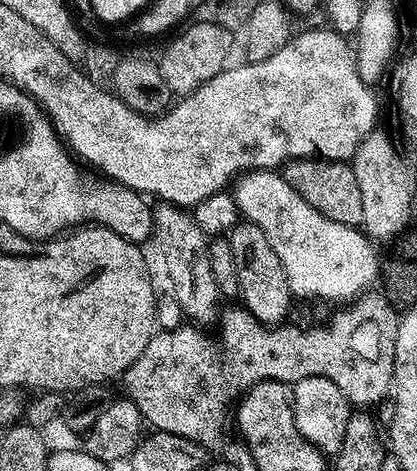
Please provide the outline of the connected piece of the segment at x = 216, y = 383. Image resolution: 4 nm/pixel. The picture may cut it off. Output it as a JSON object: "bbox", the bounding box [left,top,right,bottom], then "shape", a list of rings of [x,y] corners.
{"bbox":[126,293,400,453],"shape":[[[375,293],[361,295],[354,300],[350,309],[336,310],[339,312],[332,317],[328,327],[311,327],[308,331],[302,331],[299,327],[287,327],[288,325],[258,323],[242,306],[228,306],[231,308],[224,310],[221,315],[223,333],[217,339],[220,344],[229,343],[229,353],[219,359],[209,357],[207,351],[201,353],[207,359],[195,359],[199,343],[198,326],[182,325],[173,331],[160,330],[149,341],[149,345],[145,345],[145,353],[141,353],[141,357],[137,357],[137,361],[133,361],[133,365],[127,370],[126,398],[131,399],[133,405],[137,405],[139,414],[154,430],[187,437],[190,441],[199,442],[211,453],[215,453],[219,446],[220,450],[228,442],[227,406],[230,405],[231,398],[233,403],[240,393],[266,379],[294,385],[305,377],[325,377],[333,381],[333,385],[337,385],[341,393],[345,393],[352,408],[371,409],[374,403],[379,403],[382,399],[384,402],[391,394],[393,349],[397,346],[397,325],[400,316],[396,304],[391,303],[386,295],[371,294]]]}

